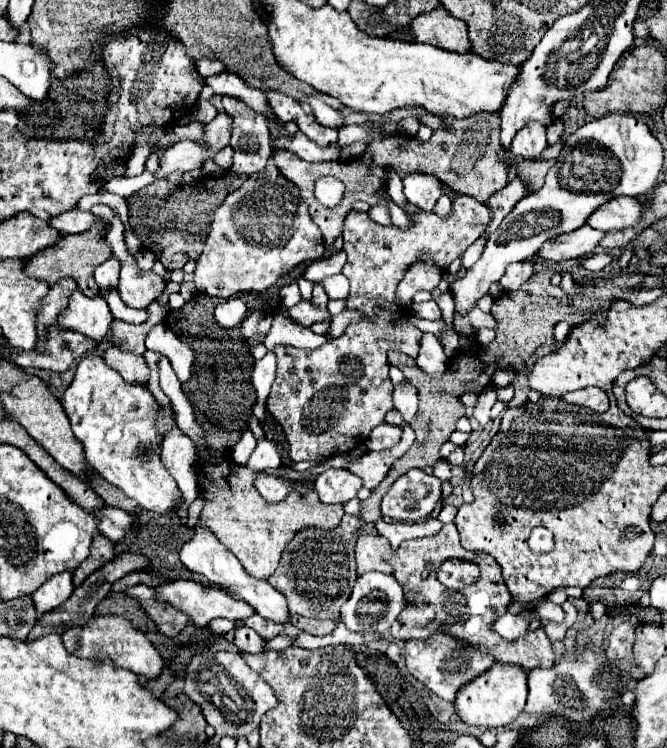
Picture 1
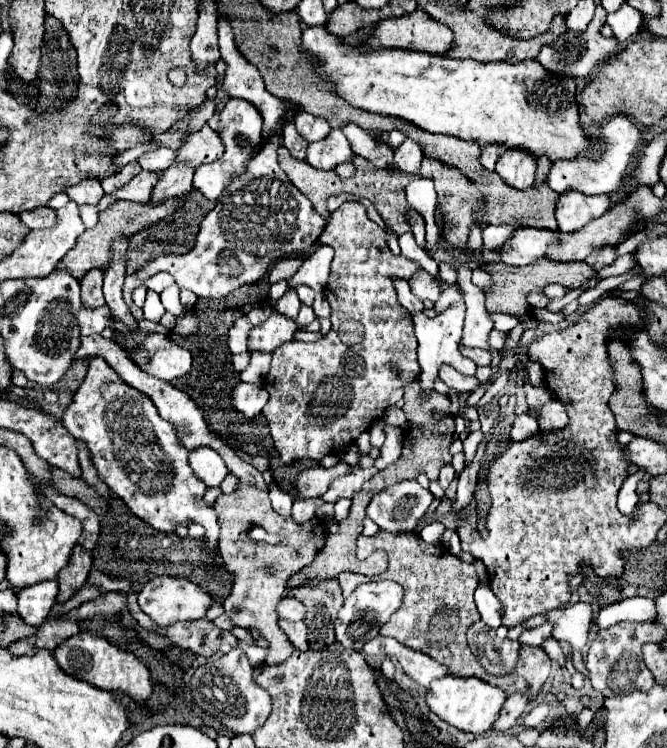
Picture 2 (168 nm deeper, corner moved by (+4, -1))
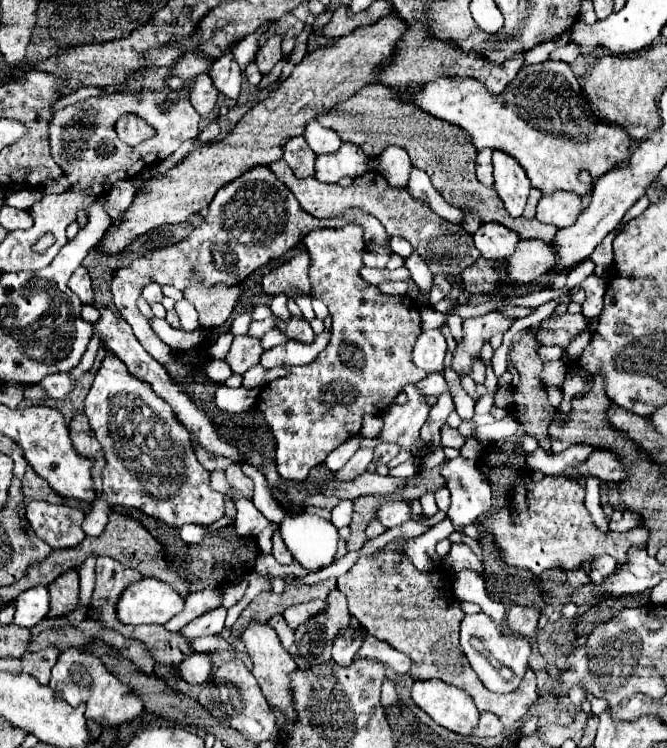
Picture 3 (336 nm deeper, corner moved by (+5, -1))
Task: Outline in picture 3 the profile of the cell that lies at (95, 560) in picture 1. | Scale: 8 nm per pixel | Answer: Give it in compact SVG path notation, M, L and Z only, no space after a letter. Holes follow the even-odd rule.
M69 570L61 574L55 582L49 584L49 596L51 596L51 608L47 618L67 616L77 608L79 600L79 576L75 570Z

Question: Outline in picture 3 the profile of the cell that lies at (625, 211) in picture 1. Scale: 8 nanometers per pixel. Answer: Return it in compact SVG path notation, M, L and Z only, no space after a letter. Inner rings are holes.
M559 190L557 194L545 194L537 204L537 220L543 224L553 224L557 228L571 226L581 214L583 202L575 194L565 194Z

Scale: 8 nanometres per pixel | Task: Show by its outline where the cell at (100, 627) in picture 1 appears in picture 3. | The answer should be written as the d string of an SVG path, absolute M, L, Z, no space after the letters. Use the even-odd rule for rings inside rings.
M67 650L65 654L59 656L57 664L51 670L49 688L55 692L55 698L61 698L71 706L85 704L87 706L85 718L95 720L97 724L107 728L119 726L123 722L131 722L143 710L141 700L135 694L129 694L129 690L125 690L125 686L117 678L113 678L109 670L105 670L105 666L97 662L97 658L81 650Z

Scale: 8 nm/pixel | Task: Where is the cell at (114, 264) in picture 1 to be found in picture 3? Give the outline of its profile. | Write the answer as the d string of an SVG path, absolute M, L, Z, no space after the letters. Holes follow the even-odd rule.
M79 266L73 276L69 278L67 286L79 296L83 304L93 304L93 290L91 290L91 278L83 266Z

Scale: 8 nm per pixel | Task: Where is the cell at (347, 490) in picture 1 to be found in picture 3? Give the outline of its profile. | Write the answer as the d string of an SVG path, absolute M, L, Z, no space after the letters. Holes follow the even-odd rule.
M279 530L273 536L272 554L277 562L282 565L289 565L293 561L291 554L289 554L285 544L283 544Z

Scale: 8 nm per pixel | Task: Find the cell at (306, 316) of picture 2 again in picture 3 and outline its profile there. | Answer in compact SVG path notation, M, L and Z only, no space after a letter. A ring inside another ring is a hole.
M291 318L291 320L287 320L287 322L277 322L277 326L275 326L277 330L281 330L281 332L285 332L285 336L287 338L291 338L291 340L297 340L297 342L305 342L305 344L311 344L313 340L315 340L315 334L313 334L313 330L311 330L311 326L309 326L309 322L305 320L305 318Z

